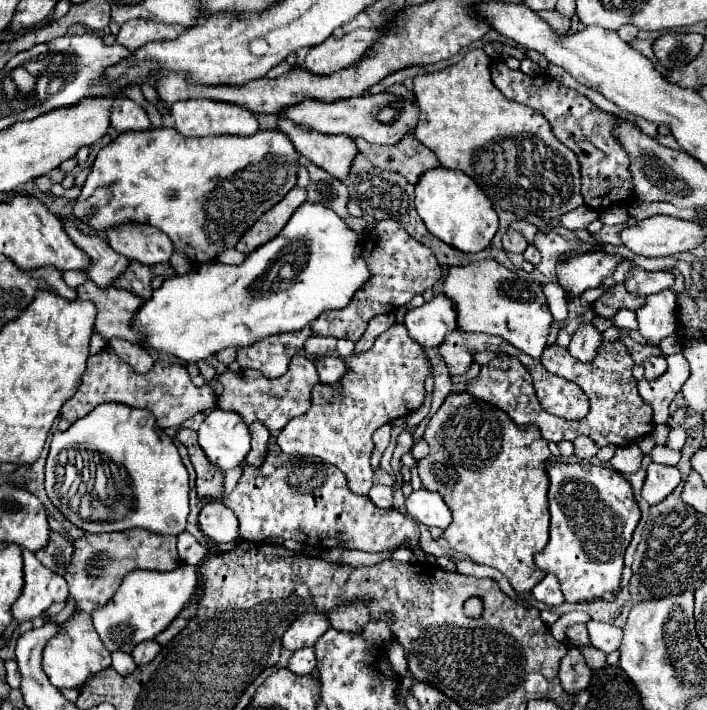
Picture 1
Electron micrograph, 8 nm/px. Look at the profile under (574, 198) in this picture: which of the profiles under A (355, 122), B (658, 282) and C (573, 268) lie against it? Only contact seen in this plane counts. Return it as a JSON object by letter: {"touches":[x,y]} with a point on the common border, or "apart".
{"A":{"touches":[418,115]},"B":"apart","C":"apart"}

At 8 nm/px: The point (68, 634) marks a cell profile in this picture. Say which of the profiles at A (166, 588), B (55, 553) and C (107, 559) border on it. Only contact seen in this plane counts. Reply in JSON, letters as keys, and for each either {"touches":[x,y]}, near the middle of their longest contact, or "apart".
{"A":{"touches":[98,634]},"B":"apart","C":{"touches":[83,612]}}

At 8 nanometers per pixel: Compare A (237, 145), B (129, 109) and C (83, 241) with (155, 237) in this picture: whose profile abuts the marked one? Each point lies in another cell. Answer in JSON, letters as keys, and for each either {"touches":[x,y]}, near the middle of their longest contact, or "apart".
{"A":{"touches":[150,226]},"B":"apart","C":{"touches":[117,252]}}

